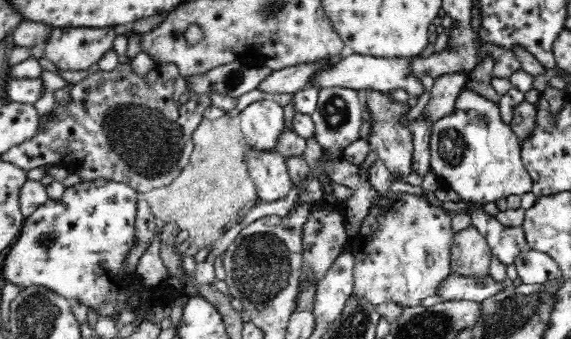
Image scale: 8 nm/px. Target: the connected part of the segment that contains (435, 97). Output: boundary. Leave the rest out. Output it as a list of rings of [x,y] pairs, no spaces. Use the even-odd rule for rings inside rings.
[[[464,71],[446,73],[435,78],[431,88],[431,97],[425,105],[422,115],[432,124],[454,110],[458,93],[464,88],[467,74]],[[428,114],[428,116],[425,116]]]

